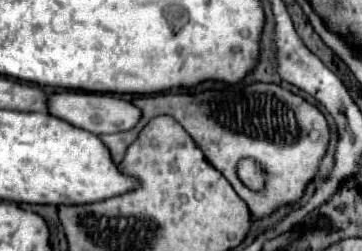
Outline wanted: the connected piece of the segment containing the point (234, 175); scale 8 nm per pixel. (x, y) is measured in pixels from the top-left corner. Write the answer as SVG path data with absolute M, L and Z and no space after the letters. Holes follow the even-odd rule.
M248 84L236 88L222 90L202 90L202 92L166 92L152 96L138 96L132 100L136 108L140 108L140 122L118 134L104 134L100 140L110 150L112 160L118 164L124 158L126 148L138 132L160 114L172 116L176 122L184 126L184 130L196 140L202 148L206 160L224 174L224 178L232 184L234 192L246 202L250 214L262 218L270 214L280 204L296 202L306 184L314 178L320 158L326 152L328 144L328 124L318 108L308 104L304 98L284 90L276 84ZM250 116L252 116L252 132L250 132ZM314 120L314 124L312 124ZM250 158L258 162L264 170L264 188L250 190L238 176L238 162Z

